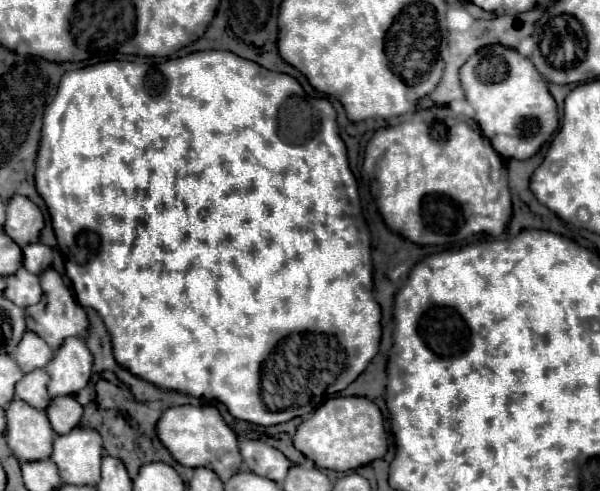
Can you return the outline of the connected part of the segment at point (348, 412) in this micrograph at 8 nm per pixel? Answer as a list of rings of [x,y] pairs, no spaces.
[[[329,398],[315,414],[297,426],[293,446],[311,458],[317,468],[327,468],[335,472],[349,472],[359,466],[371,464],[383,458],[387,452],[387,436],[383,428],[383,416],[377,404],[367,398]]]

